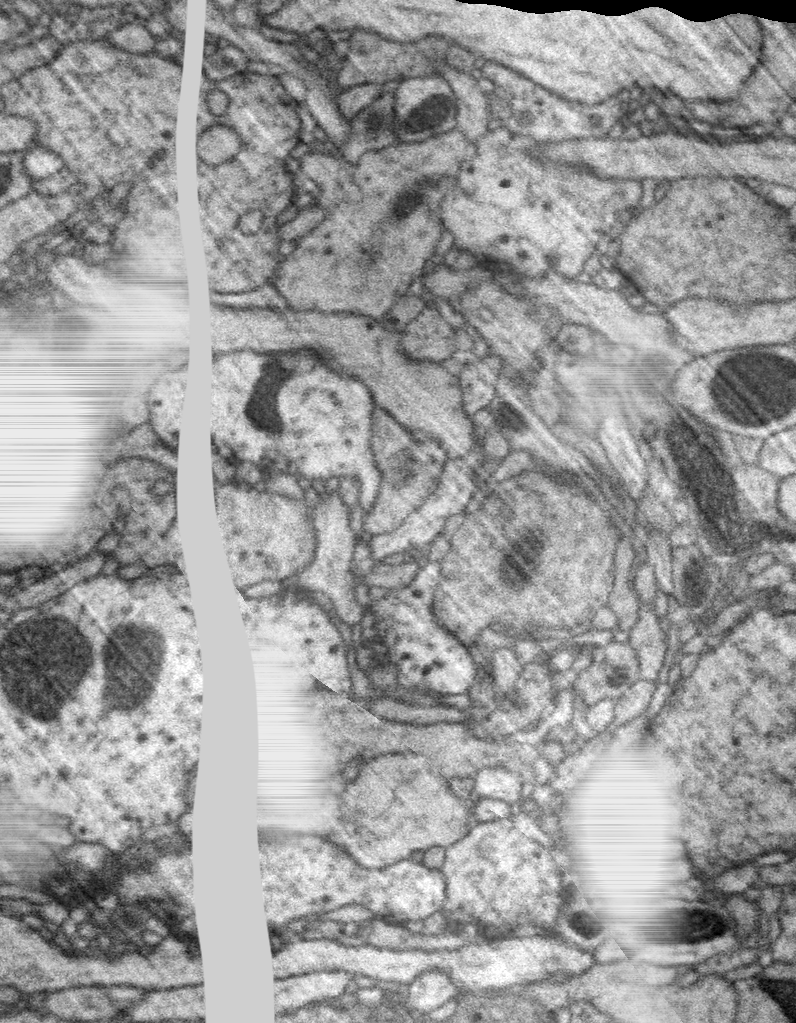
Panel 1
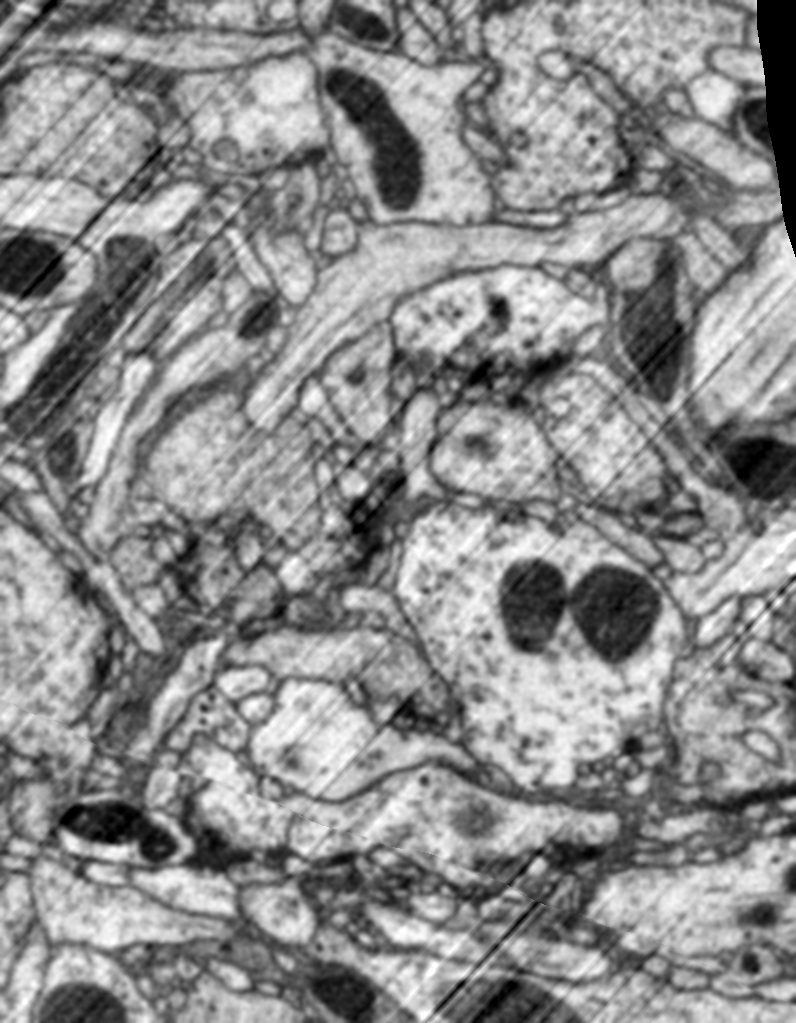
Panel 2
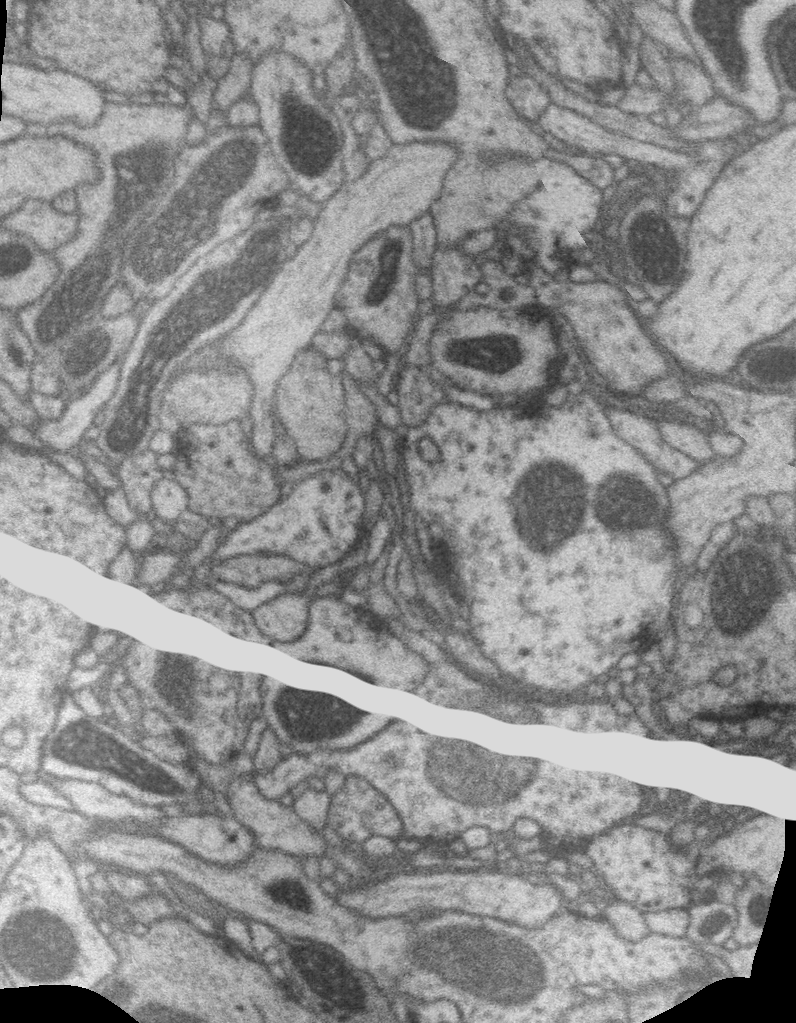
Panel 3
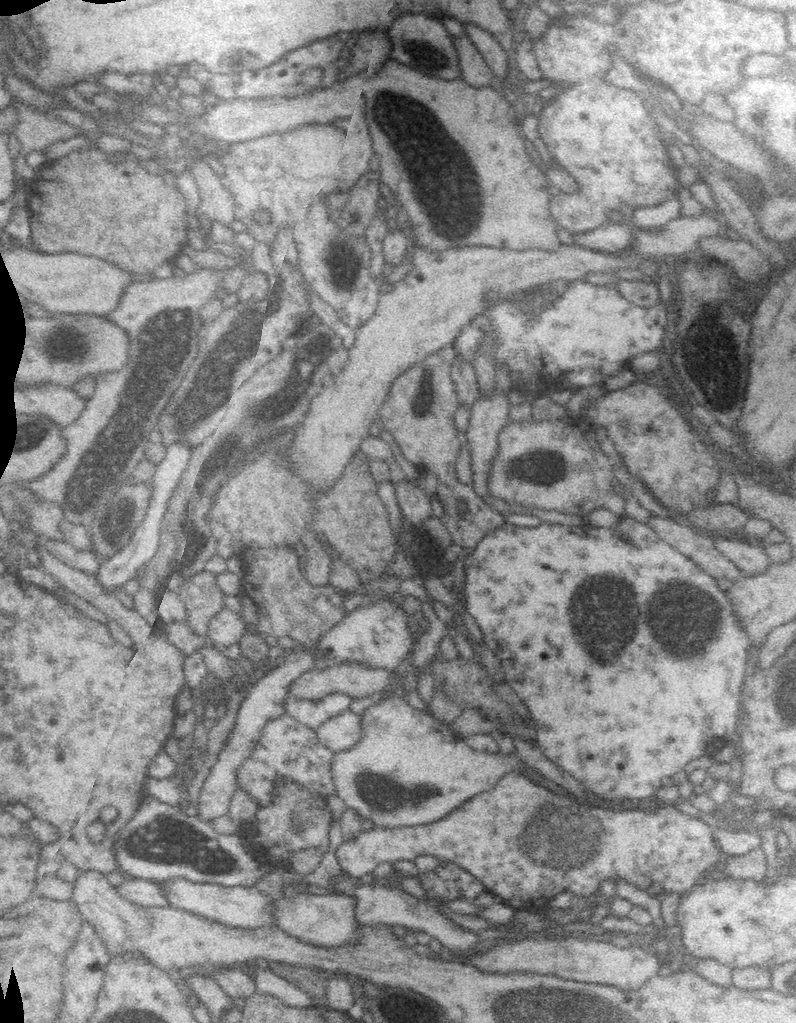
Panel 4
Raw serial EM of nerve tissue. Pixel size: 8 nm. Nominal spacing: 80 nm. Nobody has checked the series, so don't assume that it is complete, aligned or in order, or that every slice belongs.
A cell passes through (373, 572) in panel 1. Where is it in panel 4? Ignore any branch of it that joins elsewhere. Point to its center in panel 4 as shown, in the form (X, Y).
(416, 504)

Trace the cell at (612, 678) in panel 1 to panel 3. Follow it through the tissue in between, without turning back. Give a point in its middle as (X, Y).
(139, 472)

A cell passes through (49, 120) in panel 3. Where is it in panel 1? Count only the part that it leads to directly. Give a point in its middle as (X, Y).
(698, 326)

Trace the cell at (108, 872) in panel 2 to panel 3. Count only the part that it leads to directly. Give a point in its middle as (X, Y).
(41, 793)

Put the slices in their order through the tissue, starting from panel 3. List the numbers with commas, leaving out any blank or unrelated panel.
3, 4, 2, 1

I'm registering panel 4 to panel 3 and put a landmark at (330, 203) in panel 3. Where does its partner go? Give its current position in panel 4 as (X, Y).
(364, 323)

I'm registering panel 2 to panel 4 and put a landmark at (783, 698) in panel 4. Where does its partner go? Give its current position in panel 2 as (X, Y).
(705, 689)

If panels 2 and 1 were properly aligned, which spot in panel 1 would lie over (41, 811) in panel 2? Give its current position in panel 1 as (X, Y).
(736, 918)

